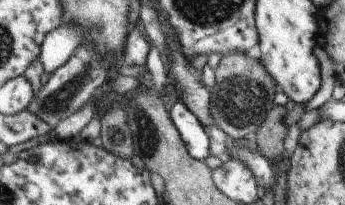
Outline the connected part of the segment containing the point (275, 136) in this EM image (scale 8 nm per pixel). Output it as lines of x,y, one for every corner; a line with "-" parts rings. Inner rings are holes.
276,105
270,110
268,118
253,137
262,154
270,161
278,156
284,157
288,154
284,150
284,139
288,137
286,135
288,126
284,124
284,117
287,113
288,110
284,105

